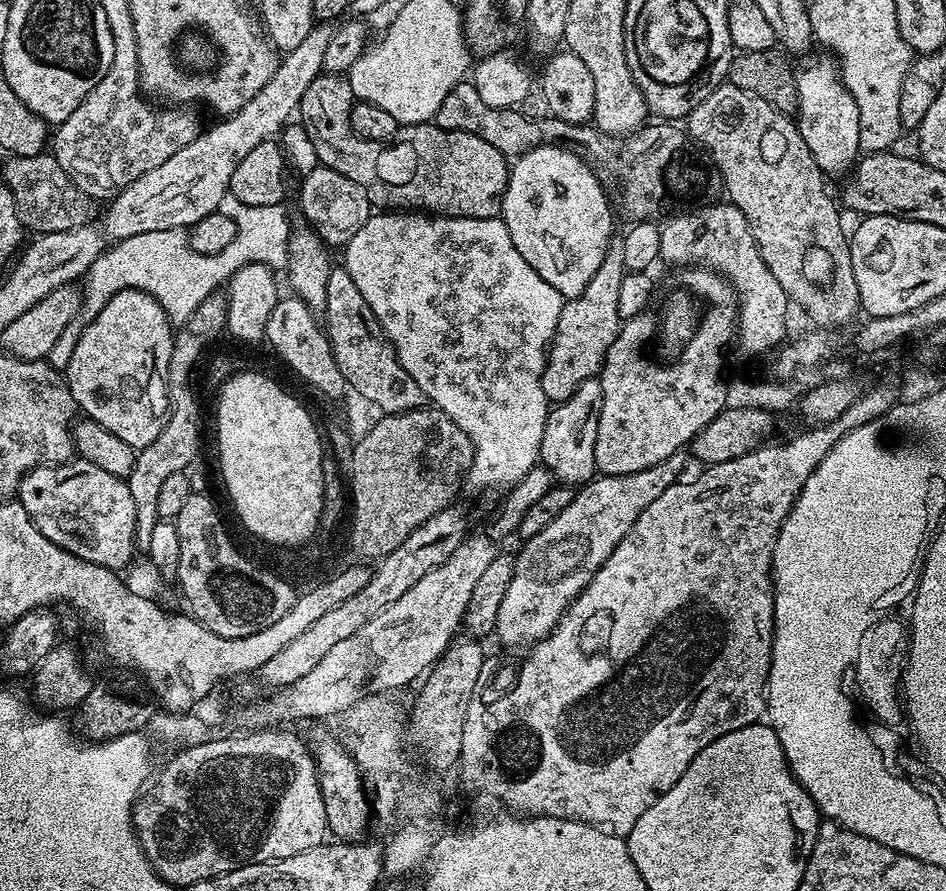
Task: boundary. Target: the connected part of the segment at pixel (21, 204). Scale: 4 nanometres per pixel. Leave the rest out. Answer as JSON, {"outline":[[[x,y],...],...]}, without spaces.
{"outline":[[[51,154],[38,156],[13,156],[7,157],[4,164],[2,178],[10,186],[10,194],[14,194],[16,209],[20,215],[20,221],[24,223],[25,229],[33,233],[57,232],[58,230],[70,230],[81,228],[93,219],[92,197],[86,195],[58,166],[56,157]]]}

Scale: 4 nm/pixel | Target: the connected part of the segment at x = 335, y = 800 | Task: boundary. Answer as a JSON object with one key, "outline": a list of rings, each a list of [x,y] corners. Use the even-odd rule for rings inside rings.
{"outline":[[[320,728],[316,732],[314,755],[316,772],[320,776],[322,802],[326,806],[329,833],[340,842],[363,841],[365,839],[364,831],[368,828],[368,819],[373,819],[374,808],[370,803],[370,792],[360,768],[357,767],[347,747],[341,741],[339,744],[324,728]]]}

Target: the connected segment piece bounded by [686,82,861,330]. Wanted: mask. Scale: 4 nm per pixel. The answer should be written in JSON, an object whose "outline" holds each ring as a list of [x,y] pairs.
{"outline":[[[725,82],[720,87],[713,88],[712,93],[697,108],[688,113],[686,117],[686,132],[703,151],[704,148],[708,151],[709,158],[707,157],[707,159],[714,165],[719,179],[720,176],[724,179],[724,188],[728,191],[727,199],[738,210],[742,210],[742,214],[750,226],[750,234],[754,234],[754,242],[762,254],[762,262],[766,262],[766,266],[770,266],[770,274],[774,274],[774,278],[778,278],[778,283],[782,286],[782,290],[786,290],[789,301],[795,307],[797,304],[816,323],[813,325],[817,329],[833,330],[832,328],[846,327],[855,318],[856,312],[859,313],[861,311],[858,282],[854,282],[854,266],[850,258],[850,236],[846,228],[844,232],[843,226],[840,225],[841,209],[838,207],[838,204],[838,209],[836,209],[835,202],[828,197],[828,192],[824,189],[826,174],[820,169],[818,162],[814,162],[814,154],[810,154],[810,146],[806,146],[797,121],[789,113],[780,112],[774,106],[770,106],[770,102],[758,98],[753,92],[744,92],[738,86],[731,84],[731,82]]]}

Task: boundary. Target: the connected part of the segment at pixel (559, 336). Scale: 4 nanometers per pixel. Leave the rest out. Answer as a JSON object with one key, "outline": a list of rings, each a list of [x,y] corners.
{"outline":[[[613,242],[608,245],[608,253],[602,258],[602,264],[595,271],[594,278],[590,278],[590,282],[586,282],[586,290],[582,290],[582,294],[565,299],[564,309],[558,318],[556,333],[551,344],[548,345],[548,362],[544,365],[542,376],[542,386],[546,390],[546,398],[549,402],[561,402],[570,398],[582,382],[595,377],[603,368],[610,346],[620,333],[622,313],[618,310],[618,293],[619,288],[622,287],[625,271],[622,243]]]}

